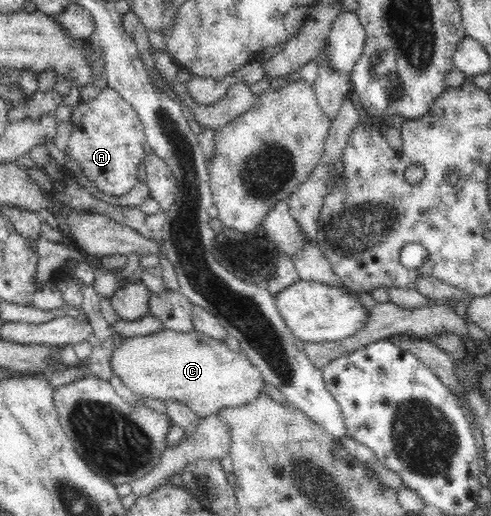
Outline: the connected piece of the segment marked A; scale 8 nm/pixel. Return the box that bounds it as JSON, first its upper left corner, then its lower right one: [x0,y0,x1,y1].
[65,86,146,196]

